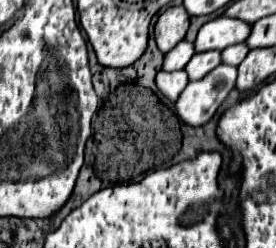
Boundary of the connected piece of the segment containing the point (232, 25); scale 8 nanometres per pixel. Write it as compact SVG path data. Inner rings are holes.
M216 17L198 31L194 47L196 53L204 53L212 49L222 51L230 45L242 43L248 35L250 35L250 25L246 25L244 21L230 17Z

